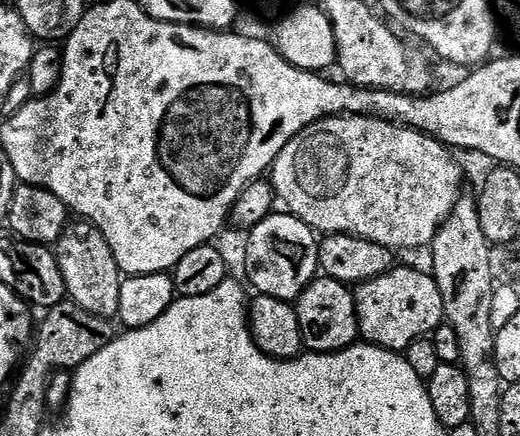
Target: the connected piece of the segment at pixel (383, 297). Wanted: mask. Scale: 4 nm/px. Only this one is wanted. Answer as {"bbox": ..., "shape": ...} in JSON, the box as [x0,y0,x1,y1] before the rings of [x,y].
{"bbox":[355,266,445,353],"shape":[[[393,266],[392,270],[355,288],[359,338],[373,347],[403,353],[414,341],[431,336],[445,322],[444,302],[436,280],[427,270]]]}

